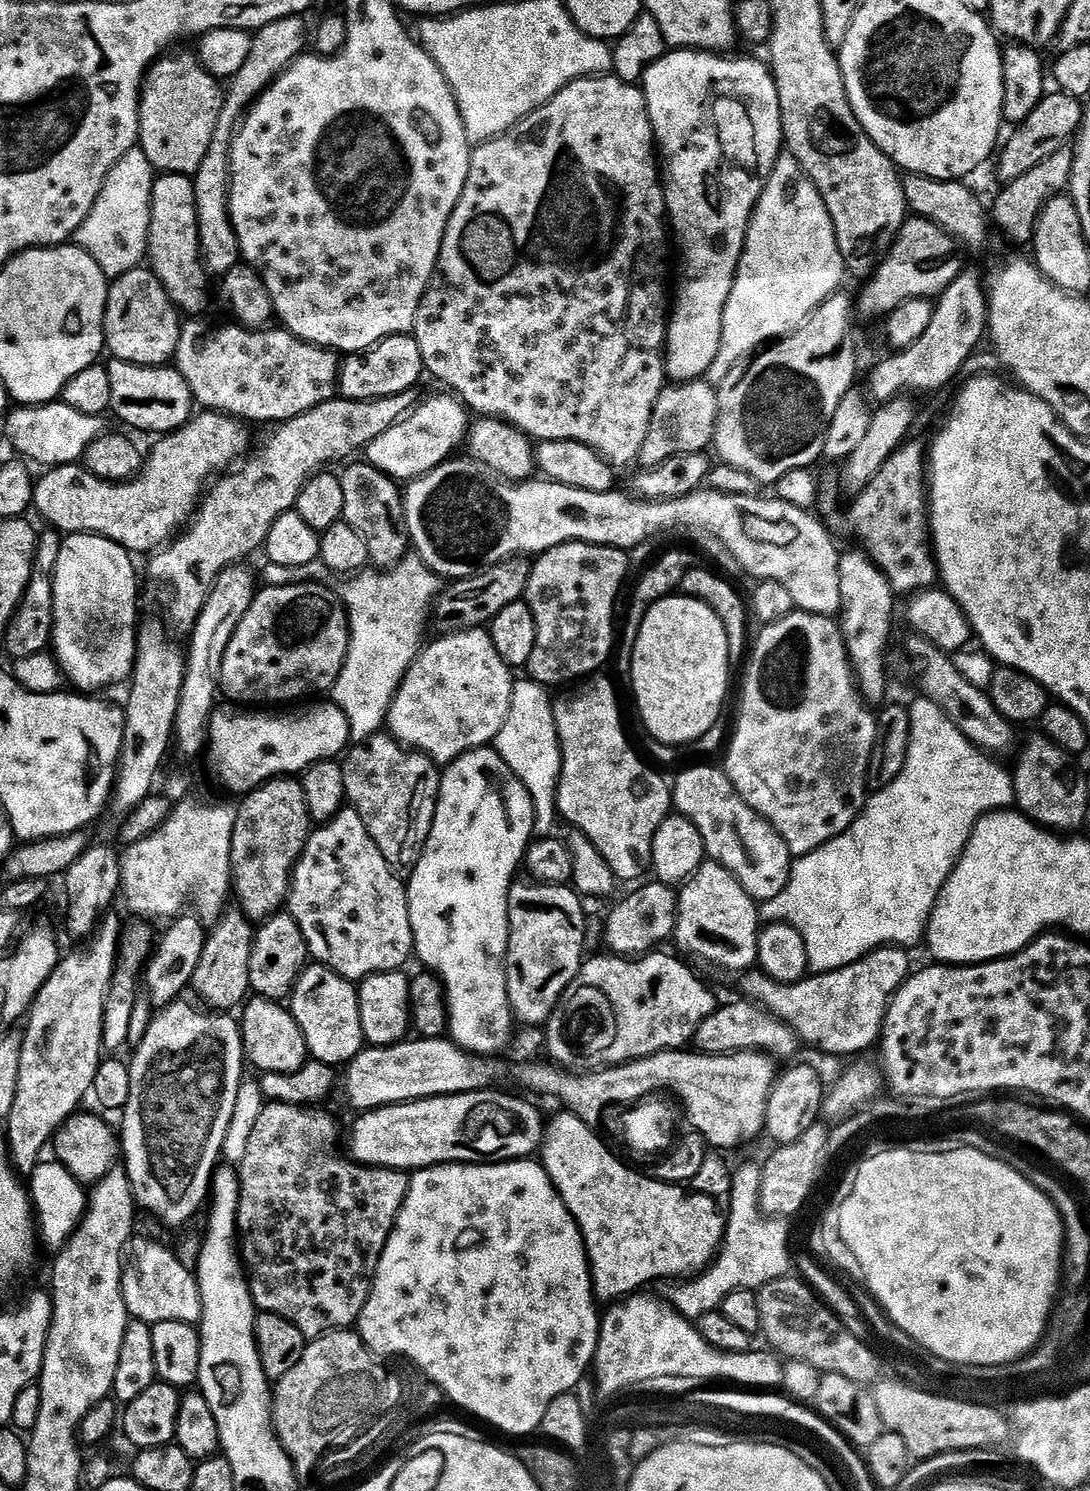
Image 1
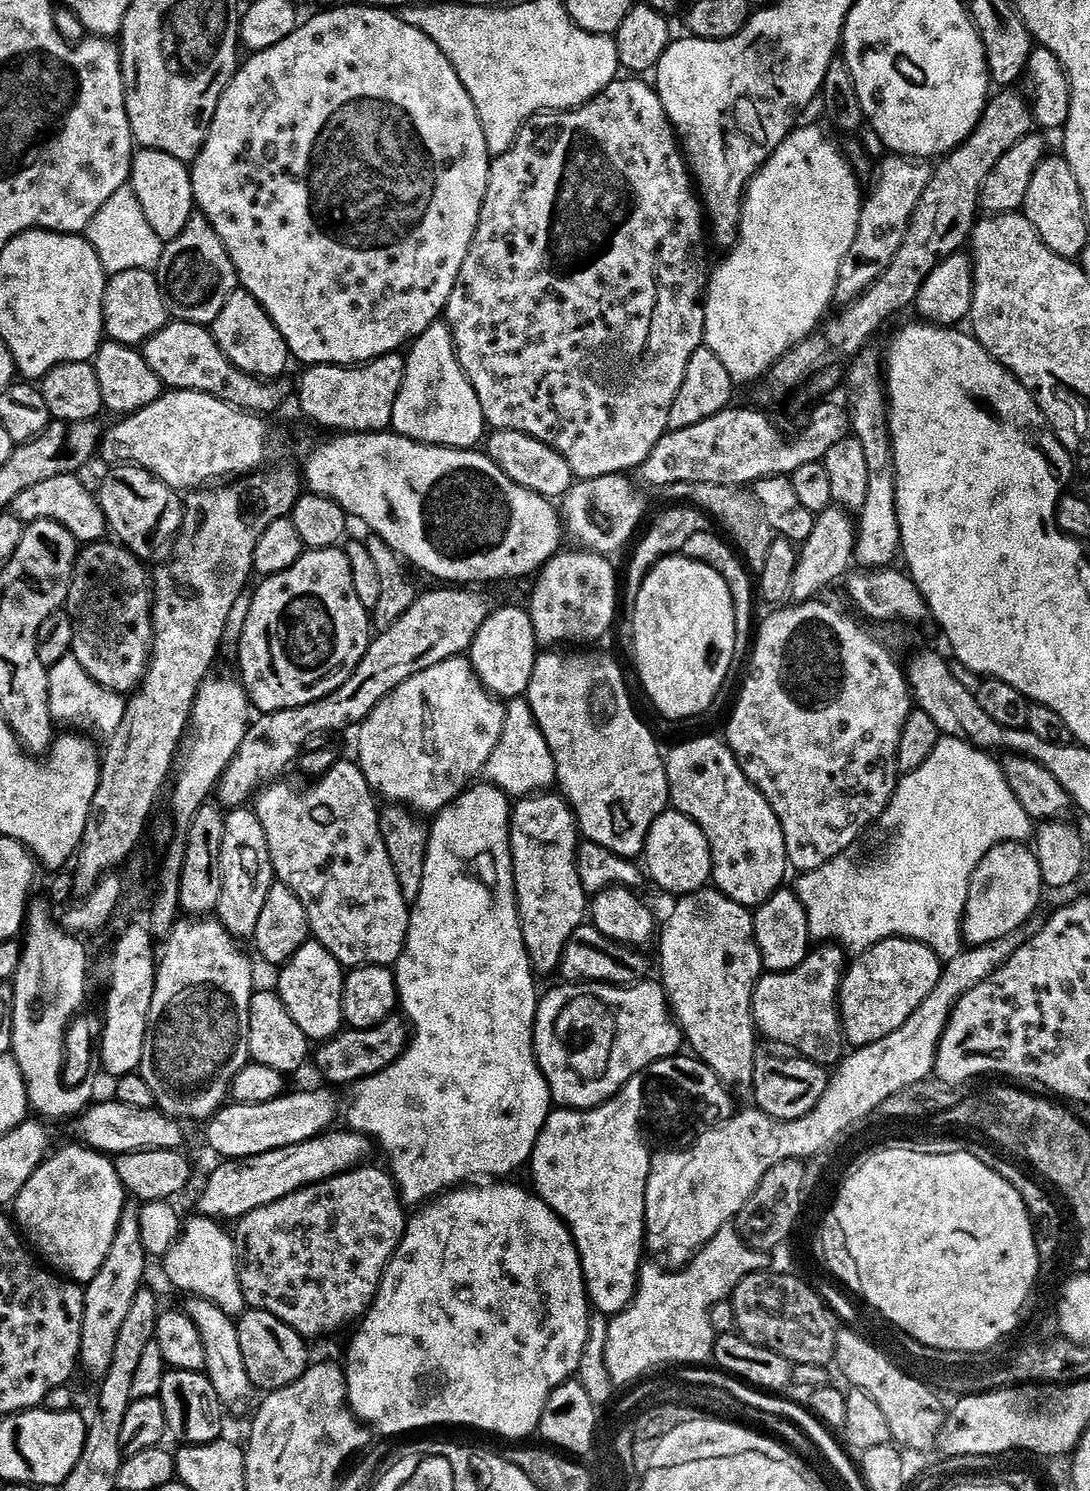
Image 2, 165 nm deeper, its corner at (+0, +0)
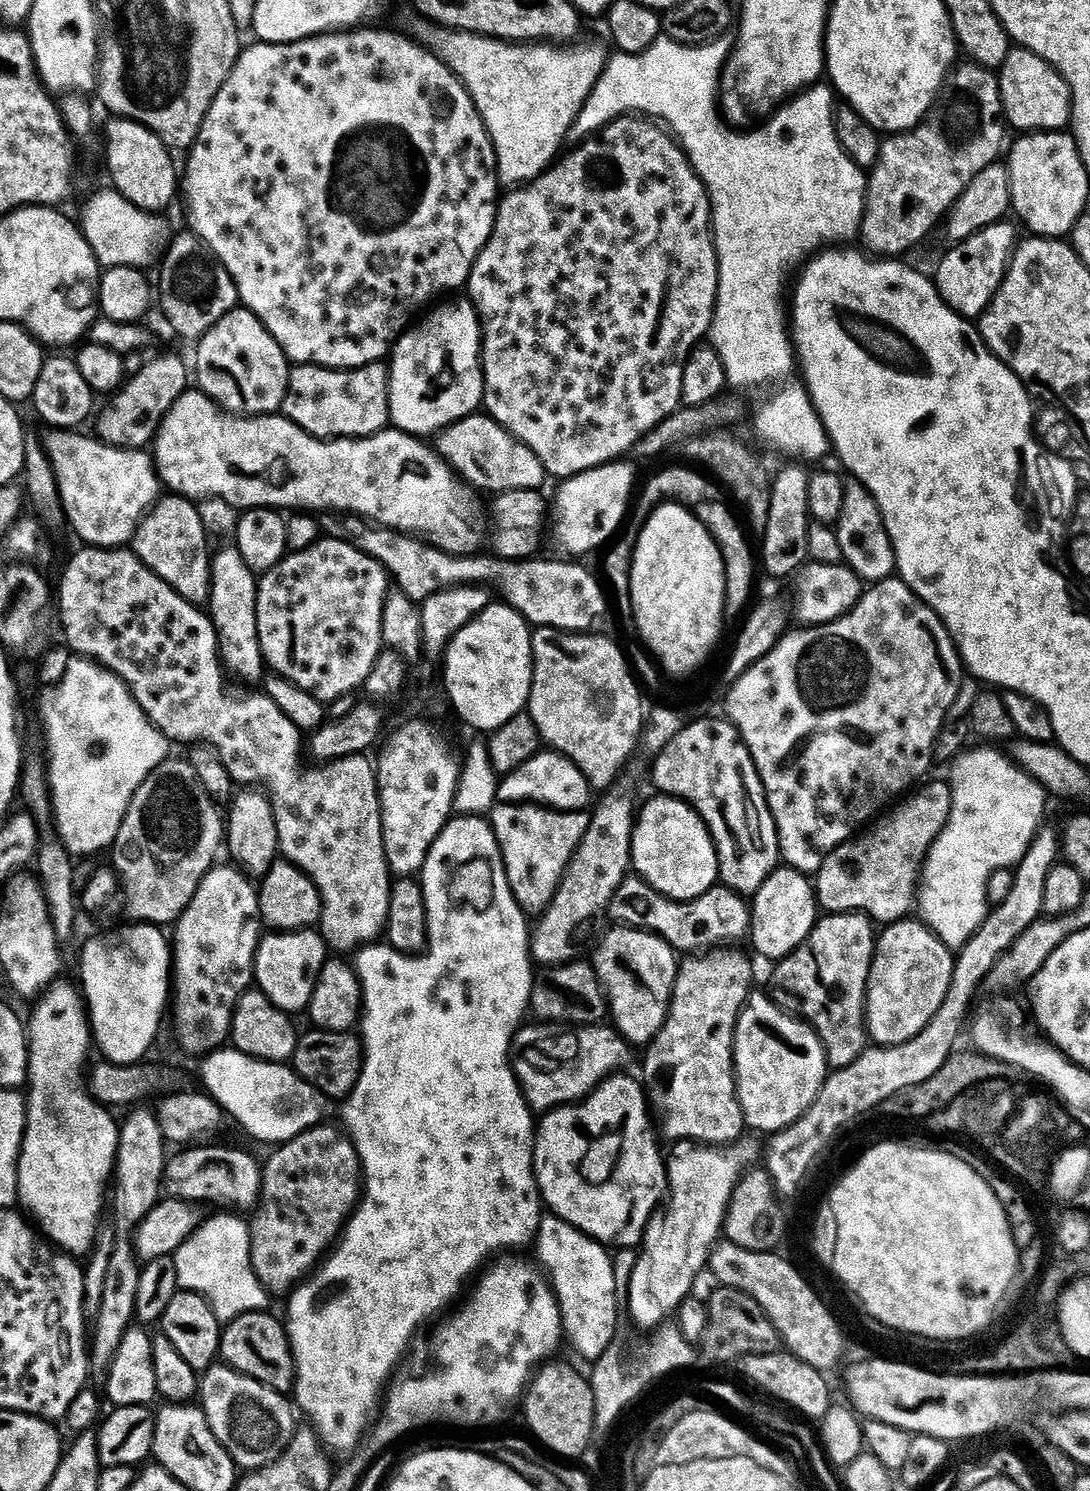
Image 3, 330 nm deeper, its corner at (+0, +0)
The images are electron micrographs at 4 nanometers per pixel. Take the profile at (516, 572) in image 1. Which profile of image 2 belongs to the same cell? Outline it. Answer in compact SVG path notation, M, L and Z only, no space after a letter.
M432 586L429 592L421 591L416 597L414 606L394 622L385 632L379 633L373 639L372 645L366 650L362 662L346 678L346 682L338 690L334 690L326 698L318 702L310 702L306 706L298 706L290 710L278 710L257 715L249 723L246 738L242 738L242 746L238 746L238 752L228 766L226 766L219 783L216 785L214 796L219 807L224 810L245 807L255 797L261 788L277 781L282 772L295 765L305 751L307 742L311 736L320 736L323 732L340 732L343 728L355 729L363 724L371 712L383 702L402 682L414 678L414 674L422 674L422 670L430 670L430 666L438 666L438 662L446 662L451 656L463 656L469 651L482 628L482 622L492 615L494 603L487 596L487 591L473 590L468 586Z

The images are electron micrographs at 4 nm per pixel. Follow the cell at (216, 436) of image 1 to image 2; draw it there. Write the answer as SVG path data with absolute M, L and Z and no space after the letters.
M79 475L59 476L46 482L37 482L30 490L22 490L18 498L14 498L10 512L24 521L25 525L39 520L53 520L66 530L76 540L77 545L99 544L109 535L108 524L104 520L104 512L100 509L100 501L95 495L88 493L86 485L80 481Z

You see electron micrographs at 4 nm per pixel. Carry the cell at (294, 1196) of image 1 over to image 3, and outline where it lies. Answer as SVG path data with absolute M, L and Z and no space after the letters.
M328 1122L298 1134L290 1142L279 1145L276 1152L263 1165L264 1190L262 1199L251 1217L252 1265L258 1278L269 1293L288 1294L312 1275L314 1269L329 1255L330 1249L340 1240L344 1225L348 1223L362 1199L362 1169L360 1155L347 1131L331 1128Z

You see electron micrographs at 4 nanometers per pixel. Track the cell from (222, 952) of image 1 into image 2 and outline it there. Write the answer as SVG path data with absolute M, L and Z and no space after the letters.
M251 807L234 808L225 815L220 869L222 898L218 898L215 915L221 926L237 940L251 941L256 934L258 914L262 914L262 906L266 906L266 894L270 894L276 880L270 850L266 846L266 830L262 830L262 822L258 822Z

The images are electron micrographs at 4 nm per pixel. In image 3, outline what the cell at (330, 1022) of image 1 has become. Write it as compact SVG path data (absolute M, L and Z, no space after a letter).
M269 931L261 939L260 948L256 952L255 987L264 992L266 998L270 998L270 1002L274 1002L274 1006L278 1006L283 1012L303 1013L312 1001L320 971L323 970L329 956L330 949L319 931Z

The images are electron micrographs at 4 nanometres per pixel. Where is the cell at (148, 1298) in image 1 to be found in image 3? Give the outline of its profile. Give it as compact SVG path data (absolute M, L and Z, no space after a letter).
M223 1362L213 1364L203 1373L198 1404L204 1409L210 1430L214 1430L214 1438L222 1442L240 1470L257 1472L279 1460L298 1431L297 1413L285 1393L267 1388L262 1382L235 1372Z

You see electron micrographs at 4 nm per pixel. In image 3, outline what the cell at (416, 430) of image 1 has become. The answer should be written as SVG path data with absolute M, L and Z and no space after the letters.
M467 298L439 304L419 321L420 325L409 327L390 353L390 424L393 429L417 438L435 437L451 424L473 415L484 398L482 337L476 307Z

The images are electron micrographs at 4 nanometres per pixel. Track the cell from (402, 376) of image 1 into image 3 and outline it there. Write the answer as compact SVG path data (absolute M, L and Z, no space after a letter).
M383 363L341 370L302 364L291 369L283 415L319 440L358 440L389 427L388 368Z

